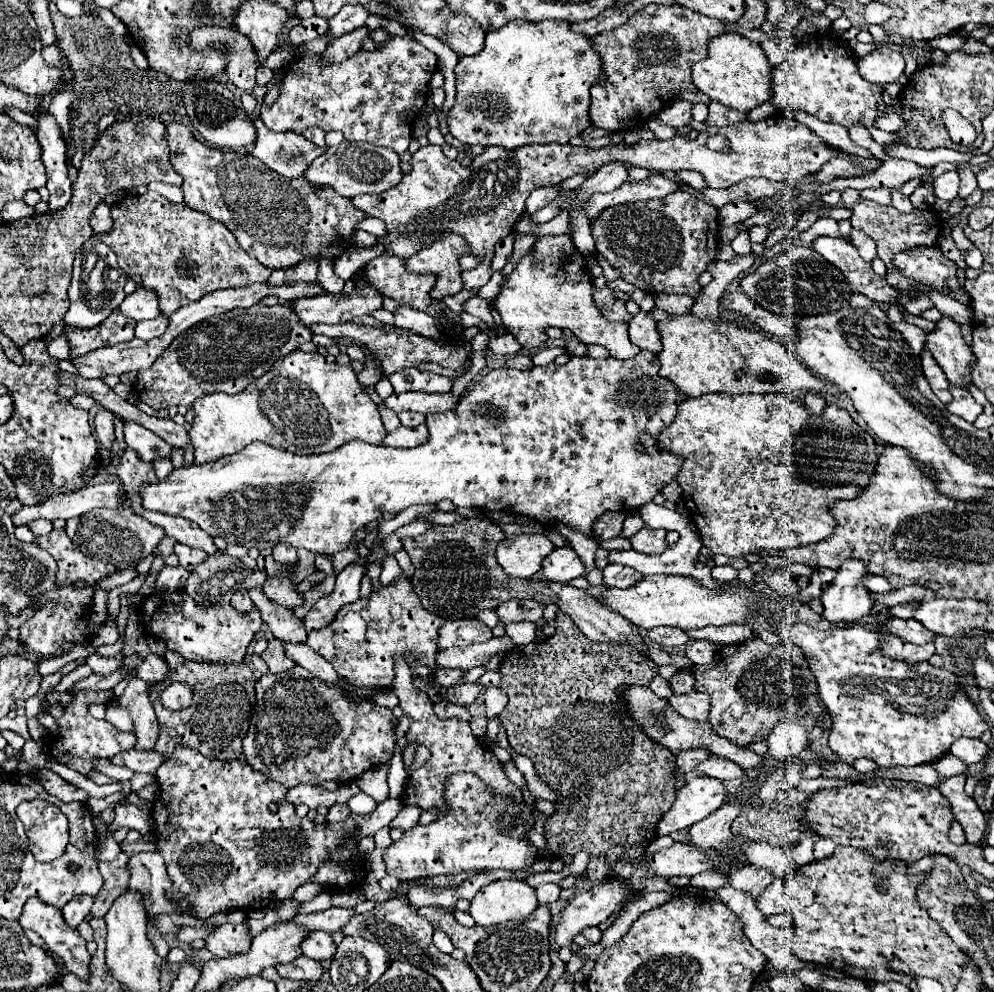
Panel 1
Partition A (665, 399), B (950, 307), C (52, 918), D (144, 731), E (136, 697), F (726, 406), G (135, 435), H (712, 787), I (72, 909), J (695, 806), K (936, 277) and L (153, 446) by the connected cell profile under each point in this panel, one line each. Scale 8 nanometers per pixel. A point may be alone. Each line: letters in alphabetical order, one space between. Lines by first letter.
A
B
C
D E
F
G L
H J
I
K

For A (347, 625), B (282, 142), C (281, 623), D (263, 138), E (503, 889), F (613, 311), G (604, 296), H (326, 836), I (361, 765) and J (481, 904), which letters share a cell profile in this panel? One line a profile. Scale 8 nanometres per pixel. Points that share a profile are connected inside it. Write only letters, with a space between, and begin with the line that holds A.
A
B D
C
E J
F G
H
I

